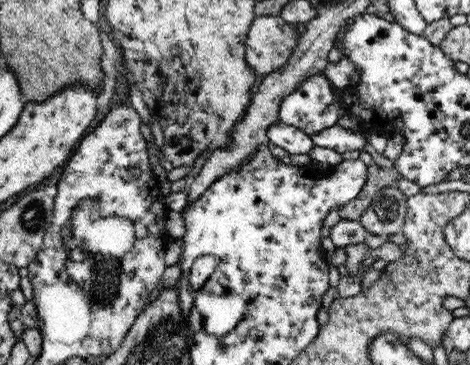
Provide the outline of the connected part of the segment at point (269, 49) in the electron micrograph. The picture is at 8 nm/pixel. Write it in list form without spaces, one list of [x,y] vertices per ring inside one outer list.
[[[280,16],[256,17],[245,42],[245,61],[249,69],[255,76],[280,70],[294,54],[300,36],[295,26]]]

